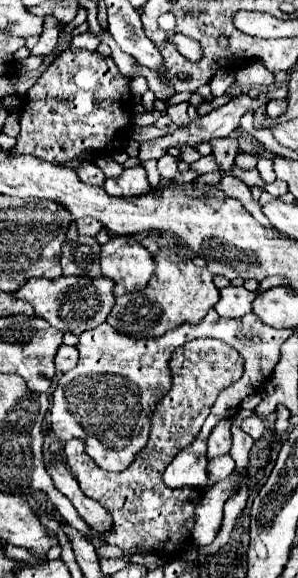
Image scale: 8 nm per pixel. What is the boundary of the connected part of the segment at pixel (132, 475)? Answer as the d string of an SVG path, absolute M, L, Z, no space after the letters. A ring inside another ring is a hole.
M197 339L197 341L189 341L183 347L177 347L171 361L171 389L167 391L167 395L157 403L155 411L153 411L153 419L151 419L151 431L149 431L149 441L147 445L139 451L137 459L125 469L125 471L105 471L101 469L87 453L85 453L85 443L81 439L75 441L67 441L65 443L65 461L71 467L71 473L75 475L75 479L79 481L81 491L97 501L99 505L103 505L111 519L113 519L113 527L109 531L99 533L99 539L103 543L109 545L117 545L123 551L129 549L141 549L143 553L157 553L157 555L167 555L167 557L181 557L181 553L193 545L191 539L191 531L195 525L195 509L201 505L201 489L197 487L179 487L179 489L171 489L163 483L163 471L167 467L167 463L171 463L179 451L183 451L185 447L189 447L201 427L203 421L207 419L211 405L215 403L217 395L229 387L231 383L239 381L243 375L243 359L237 357L237 351L233 351L233 347L229 347L227 343L221 343L219 339Z

